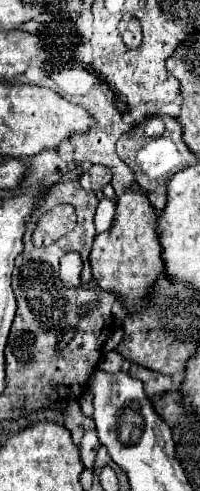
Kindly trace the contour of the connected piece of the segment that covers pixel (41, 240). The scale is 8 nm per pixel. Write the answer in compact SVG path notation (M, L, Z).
M57 205L55 209L41 215L33 231L33 245L45 247L67 235L75 227L75 209L71 205Z

